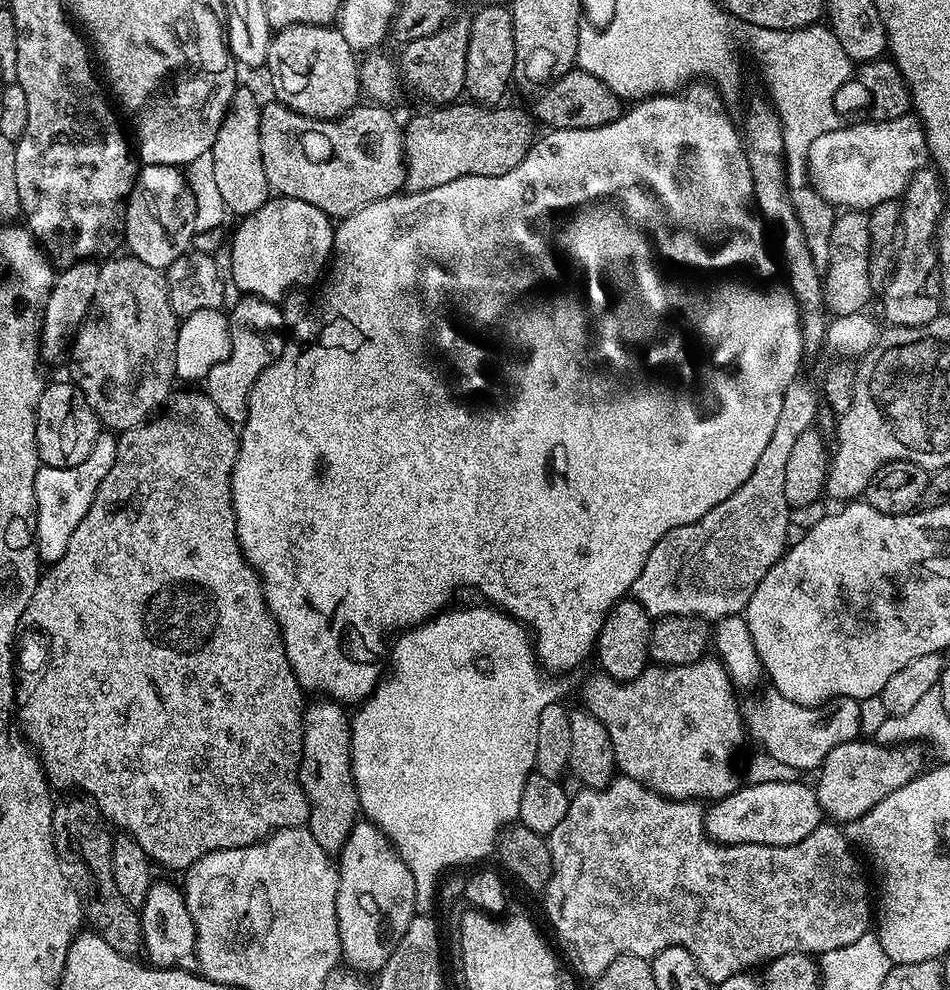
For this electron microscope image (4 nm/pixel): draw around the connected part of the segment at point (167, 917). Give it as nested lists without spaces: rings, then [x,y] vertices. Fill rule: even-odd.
[[[157,879],[150,886],[144,904],[138,909],[142,930],[143,955],[148,955],[147,963],[157,969],[183,968],[192,970],[196,962],[196,931],[190,918],[190,910],[184,905],[184,893],[166,881]]]

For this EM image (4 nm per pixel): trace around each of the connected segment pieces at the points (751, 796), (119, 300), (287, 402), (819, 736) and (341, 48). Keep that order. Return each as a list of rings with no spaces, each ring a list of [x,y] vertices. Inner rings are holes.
[[[799,779],[745,783],[743,786],[715,801],[707,809],[704,830],[719,844],[765,844],[790,846],[802,842],[825,819],[811,783],[800,784]]]
[[[123,255],[105,259],[100,264],[94,302],[70,345],[71,383],[86,394],[86,402],[90,402],[101,425],[117,434],[147,424],[167,405],[177,383],[174,354],[180,329],[170,306],[167,275],[154,266],[146,266],[146,262],[134,255]]]
[[[692,82],[683,89],[682,94],[657,94],[635,101],[621,111],[618,119],[606,126],[582,130],[553,128],[545,131],[533,143],[526,158],[518,162],[514,170],[506,170],[506,174],[454,178],[454,182],[434,186],[432,190],[405,191],[403,194],[382,198],[378,202],[370,202],[362,206],[362,210],[354,210],[356,224],[348,224],[348,228],[356,228],[356,240],[348,236],[348,248],[344,248],[344,244],[332,244],[330,267],[319,285],[320,293],[316,296],[320,309],[316,309],[316,306],[309,307],[302,322],[291,329],[284,353],[270,366],[266,366],[266,370],[262,370],[258,382],[254,382],[254,390],[250,390],[248,413],[238,432],[240,449],[232,471],[236,537],[250,566],[260,575],[264,600],[280,627],[286,658],[294,670],[296,681],[305,693],[316,691],[316,694],[323,694],[327,699],[345,706],[356,706],[367,700],[382,679],[382,668],[380,672],[376,665],[376,656],[383,652],[385,655],[384,636],[391,637],[401,630],[415,628],[425,620],[432,619],[437,612],[445,611],[450,604],[448,599],[459,588],[473,588],[474,591],[481,592],[485,596],[481,597],[489,605],[513,616],[529,629],[534,637],[536,659],[549,673],[568,672],[571,668],[578,667],[588,655],[593,655],[608,611],[629,595],[638,574],[642,574],[642,566],[646,566],[646,558],[650,558],[650,550],[654,550],[658,541],[678,526],[698,522],[702,514],[714,510],[718,502],[726,502],[726,498],[730,498],[730,494],[734,494],[734,490],[738,490],[738,486],[742,486],[746,478],[750,478],[750,474],[754,474],[754,466],[758,466],[758,458],[762,458],[762,453],[774,434],[774,426],[778,426],[778,418],[782,415],[782,398],[786,398],[786,390],[801,375],[800,363],[806,359],[802,342],[804,326],[800,303],[782,279],[773,249],[772,252],[768,249],[770,236],[756,211],[754,182],[750,178],[750,162],[744,152],[741,129],[737,121],[735,124],[723,112],[723,103],[725,101],[719,91],[711,83]],[[344,316],[348,316],[348,324],[352,324],[352,328],[356,328],[356,324],[360,324],[360,328],[364,328],[364,324],[376,324],[376,344],[364,344],[364,340],[360,340],[360,344],[356,344],[356,340],[352,340],[352,344],[340,344],[340,340],[332,344],[332,336],[340,336],[340,332],[324,332],[324,328],[344,328]]]
[[[765,687],[761,696],[753,698],[749,704],[743,705],[744,722],[747,735],[756,744],[761,744],[767,755],[774,757],[780,764],[796,769],[804,774],[819,769],[826,754],[834,750],[834,746],[842,746],[846,742],[857,739],[860,732],[861,701],[849,696],[837,696],[819,708],[802,706],[798,702],[790,702],[790,698],[782,698],[774,687]]]
[[[295,24],[281,28],[268,41],[266,69],[272,79],[272,88],[276,91],[275,99],[303,116],[315,120],[337,120],[345,116],[351,108],[357,107],[362,100],[360,87],[360,66],[357,53],[342,38],[339,27],[332,24]]]

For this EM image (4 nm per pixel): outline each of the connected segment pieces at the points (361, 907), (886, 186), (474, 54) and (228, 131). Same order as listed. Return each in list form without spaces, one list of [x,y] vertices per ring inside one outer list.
[[[357,822],[338,854],[338,934],[343,963],[361,974],[376,974],[386,966],[394,946],[417,915],[414,874],[396,848],[371,822]]]
[[[909,114],[906,116],[899,116],[898,118],[890,118],[889,120],[874,120],[869,119],[868,124],[852,124],[841,126],[830,130],[826,134],[818,134],[818,138],[814,138],[814,142],[810,142],[810,150],[808,151],[808,165],[806,167],[806,176],[811,187],[818,190],[818,194],[822,194],[822,198],[826,198],[826,202],[830,202],[833,206],[840,210],[870,210],[874,206],[878,206],[887,200],[899,201],[903,197],[905,189],[908,188],[908,183],[912,181],[916,171],[925,167],[929,163],[930,157],[928,155],[928,143],[926,142],[926,134],[924,127],[920,125],[919,119],[915,115]]]
[[[486,5],[481,7],[477,11],[477,16],[471,17],[472,25],[470,26],[470,42],[468,43],[468,49],[466,50],[466,82],[464,83],[464,91],[475,103],[485,106],[496,106],[501,103],[500,100],[508,92],[508,83],[514,80],[514,73],[516,71],[516,51],[514,50],[514,22],[512,21],[512,13],[505,5]]]
[[[244,86],[237,87],[232,96],[230,106],[222,118],[222,126],[218,126],[218,138],[214,138],[212,157],[214,158],[214,183],[222,193],[222,202],[229,213],[236,218],[248,216],[258,206],[262,206],[270,198],[270,189],[266,182],[266,170],[262,170],[262,146],[260,145],[260,109],[261,101],[256,101],[256,96]]]

